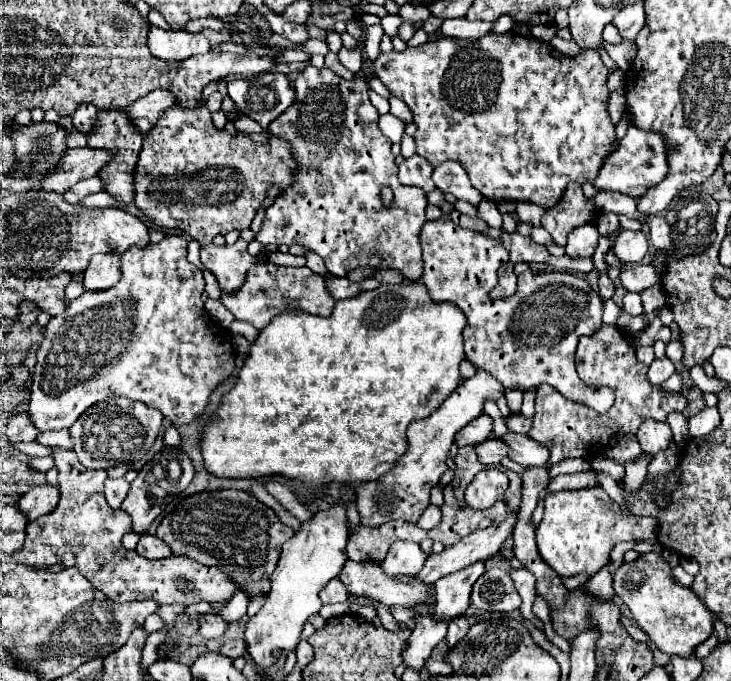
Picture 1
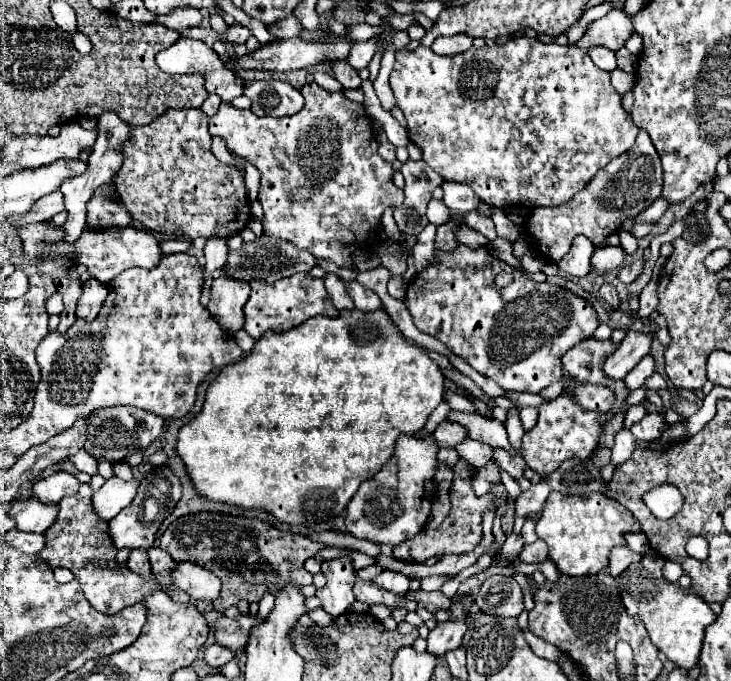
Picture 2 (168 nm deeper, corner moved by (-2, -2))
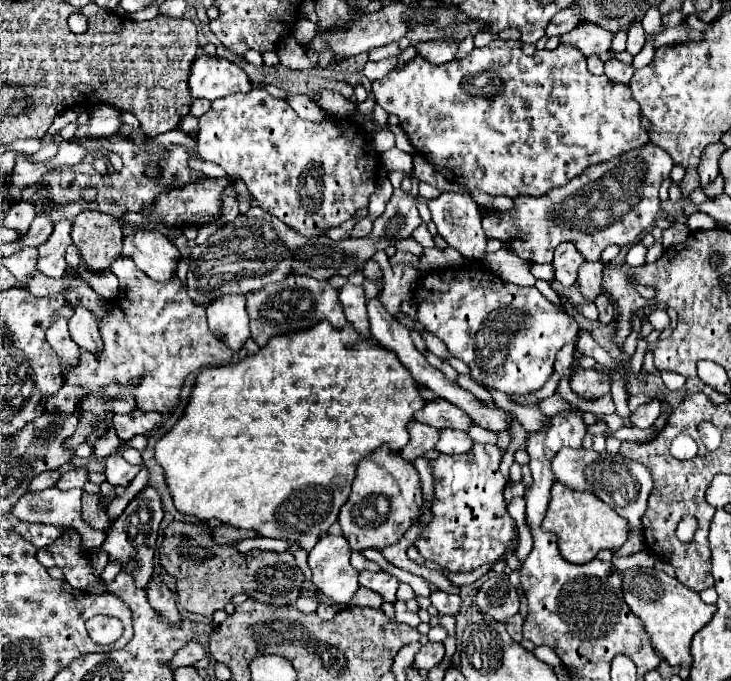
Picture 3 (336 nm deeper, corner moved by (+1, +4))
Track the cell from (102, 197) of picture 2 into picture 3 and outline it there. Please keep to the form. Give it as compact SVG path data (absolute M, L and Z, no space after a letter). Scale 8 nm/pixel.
M82 211L74 219L72 243L90 271L106 273L110 271L110 261L122 255L120 221L100 211Z

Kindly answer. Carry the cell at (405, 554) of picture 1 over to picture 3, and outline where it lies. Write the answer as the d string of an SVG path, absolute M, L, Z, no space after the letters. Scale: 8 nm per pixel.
M360 571L360 579L358 581L360 581L362 587L372 589L378 595L382 595L382 599L386 603L394 603L396 601L396 591L398 591L400 581L396 577L392 577L390 573L386 573L386 571L378 571L378 573Z

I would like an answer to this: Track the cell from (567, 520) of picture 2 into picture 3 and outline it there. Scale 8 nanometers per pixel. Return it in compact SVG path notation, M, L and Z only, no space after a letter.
M554 483L550 491L550 505L542 521L542 529L558 535L562 557L576 565L592 561L600 549L622 547L628 539L628 521L620 517L610 505L590 491L574 491L562 483Z

